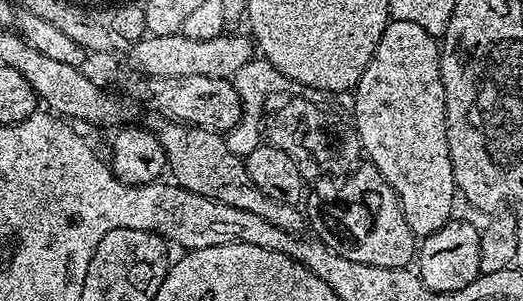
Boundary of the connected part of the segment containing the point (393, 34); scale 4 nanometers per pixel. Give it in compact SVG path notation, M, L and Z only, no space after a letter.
M409 20L388 21L385 32L353 91L355 118L353 125L359 133L362 153L369 157L370 165L379 169L379 174L399 197L405 220L422 240L437 232L446 222L452 221L451 209L457 199L457 187L453 176L453 164L447 143L447 113L445 112L445 88L441 84L439 67L440 43L425 28L409 24Z

